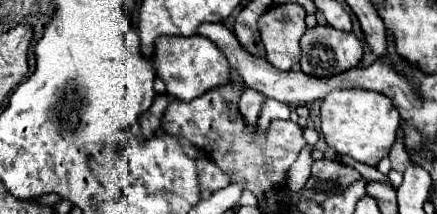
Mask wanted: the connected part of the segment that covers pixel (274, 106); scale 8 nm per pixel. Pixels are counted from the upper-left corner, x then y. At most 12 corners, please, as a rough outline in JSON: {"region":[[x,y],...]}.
{"region":[[269,98],[259,124],[265,130],[273,118],[289,118],[287,104]]}

